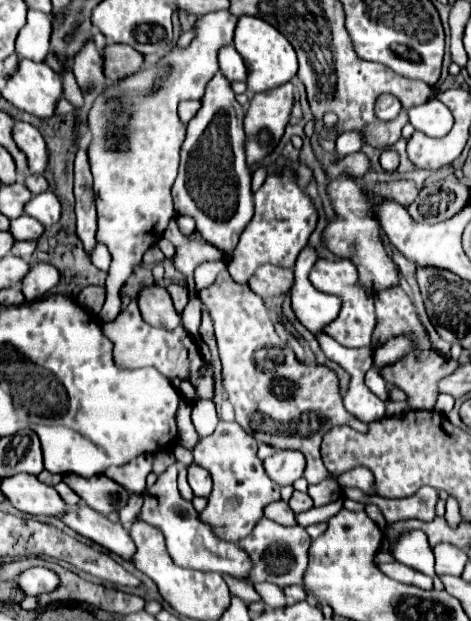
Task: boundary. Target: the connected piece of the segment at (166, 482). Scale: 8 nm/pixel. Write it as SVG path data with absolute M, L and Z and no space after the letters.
M172 464L164 474L158 476L156 484L152 488L146 488L142 498L144 506L138 518L146 520L148 524L160 528L166 536L166 546L168 552L174 560L174 564L182 568L196 568L196 570L210 570L210 572L220 572L220 574L232 574L236 578L246 578L252 570L252 560L244 548L238 546L238 542L228 542L222 540L210 524L204 524L200 520L200 512L194 510L192 502L184 500L178 492L176 486L176 464Z

